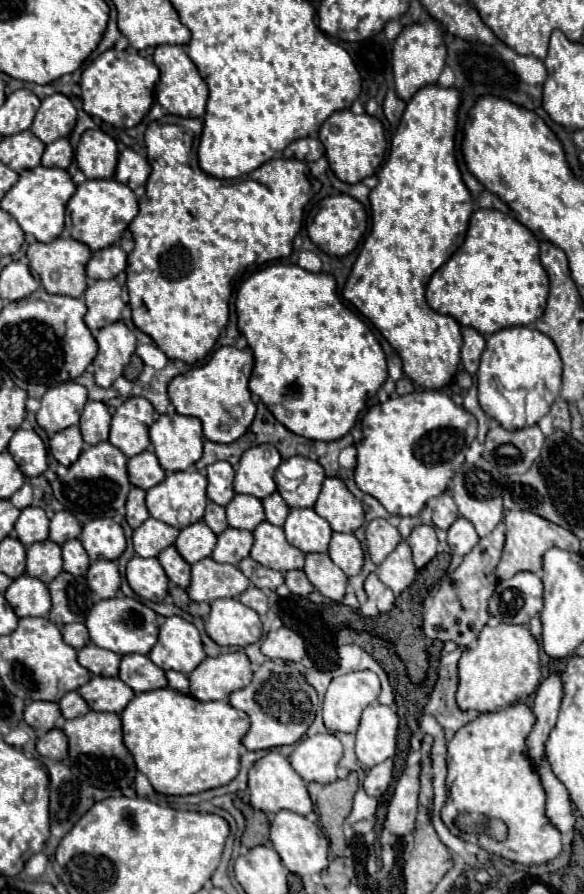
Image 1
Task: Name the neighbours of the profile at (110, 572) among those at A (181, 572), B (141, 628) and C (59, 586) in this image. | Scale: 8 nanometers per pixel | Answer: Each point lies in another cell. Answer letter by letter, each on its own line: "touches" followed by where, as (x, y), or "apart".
A: apart
B: touches (107, 598)
C: touches (89, 587)

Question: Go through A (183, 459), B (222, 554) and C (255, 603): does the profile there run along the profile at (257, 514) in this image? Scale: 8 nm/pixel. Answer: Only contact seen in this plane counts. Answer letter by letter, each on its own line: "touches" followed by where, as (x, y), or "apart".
A: apart
B: touches (240, 528)
C: apart

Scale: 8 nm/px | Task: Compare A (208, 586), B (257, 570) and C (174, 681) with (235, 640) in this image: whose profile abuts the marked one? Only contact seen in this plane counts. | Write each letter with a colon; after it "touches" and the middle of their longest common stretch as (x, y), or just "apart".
A: touches (223, 597)
B: apart
C: apart

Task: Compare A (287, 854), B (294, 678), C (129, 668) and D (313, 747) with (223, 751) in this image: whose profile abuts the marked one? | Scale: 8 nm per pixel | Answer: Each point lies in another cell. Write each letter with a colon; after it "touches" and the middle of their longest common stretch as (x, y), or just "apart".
A: apart
B: touches (245, 714)
C: touches (151, 690)
D: apart

